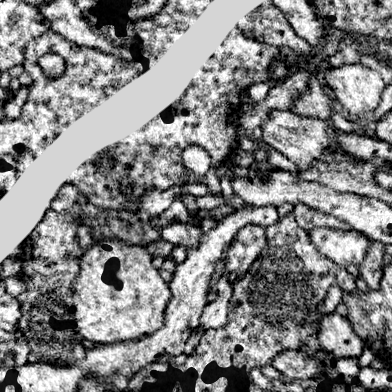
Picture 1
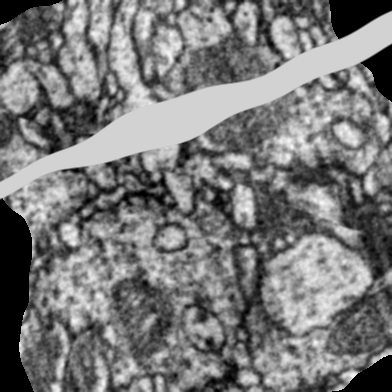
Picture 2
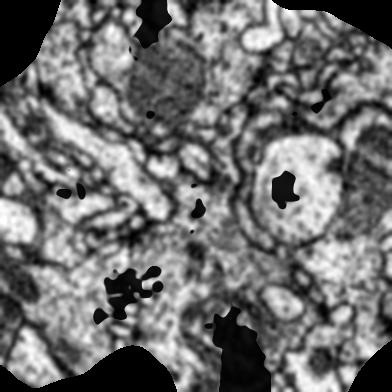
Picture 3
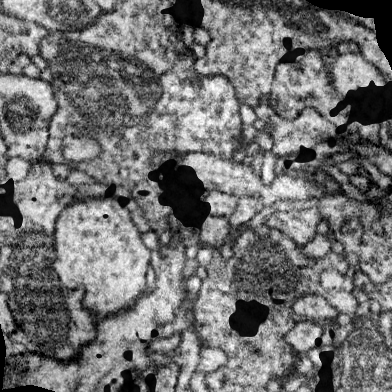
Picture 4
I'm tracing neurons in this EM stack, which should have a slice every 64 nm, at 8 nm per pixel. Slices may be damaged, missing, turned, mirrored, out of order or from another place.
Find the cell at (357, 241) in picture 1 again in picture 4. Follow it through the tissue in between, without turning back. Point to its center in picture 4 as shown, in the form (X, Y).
(301, 225)

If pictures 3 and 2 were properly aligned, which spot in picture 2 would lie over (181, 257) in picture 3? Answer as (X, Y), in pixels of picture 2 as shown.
(153, 234)

